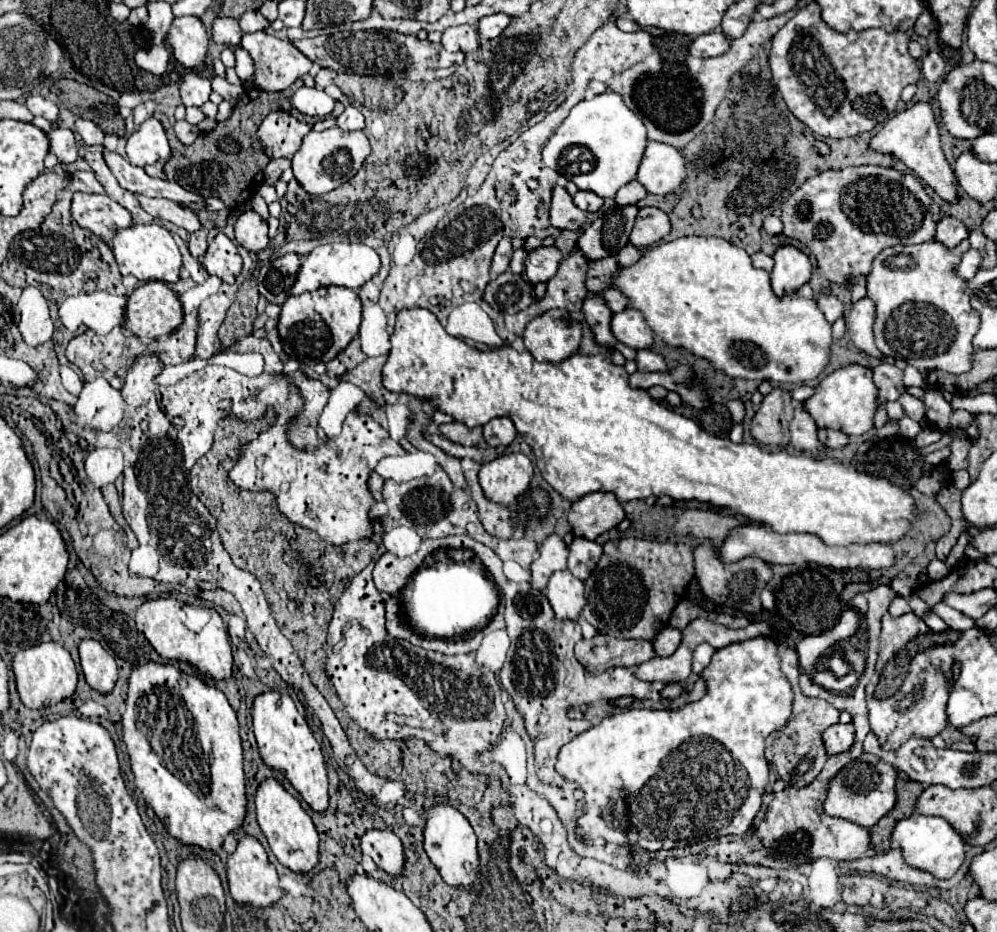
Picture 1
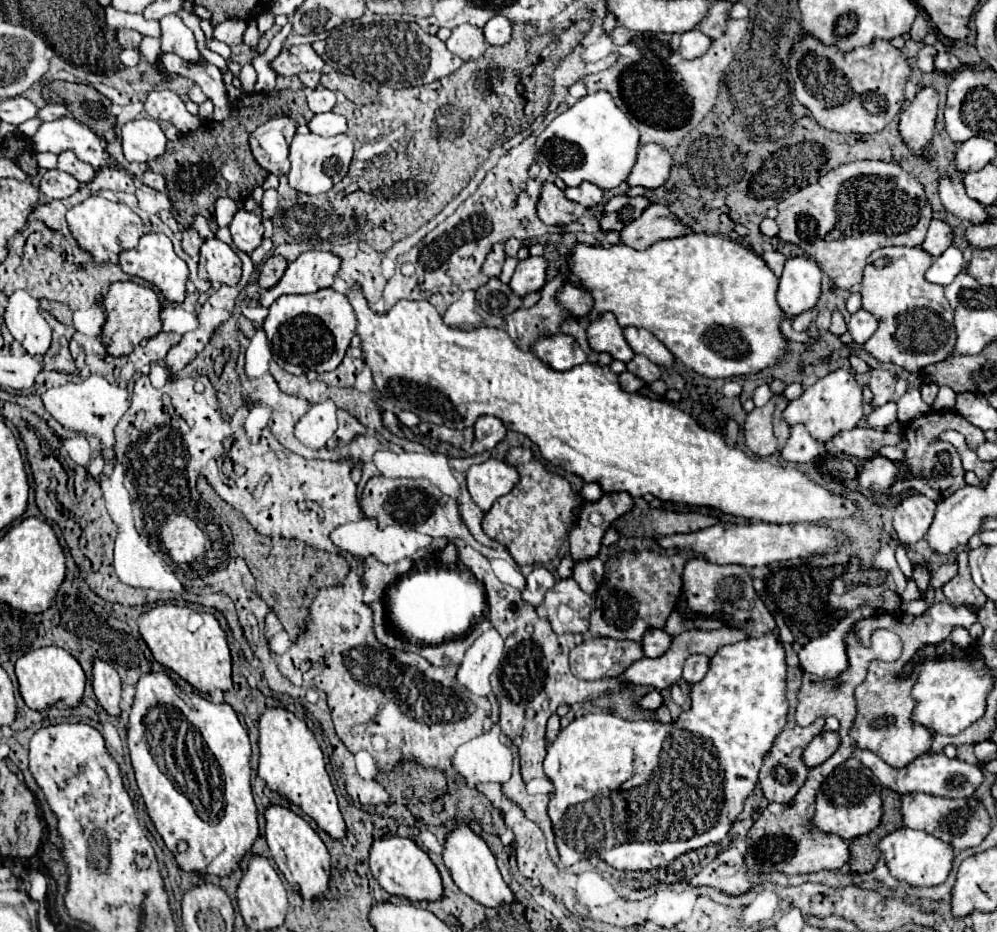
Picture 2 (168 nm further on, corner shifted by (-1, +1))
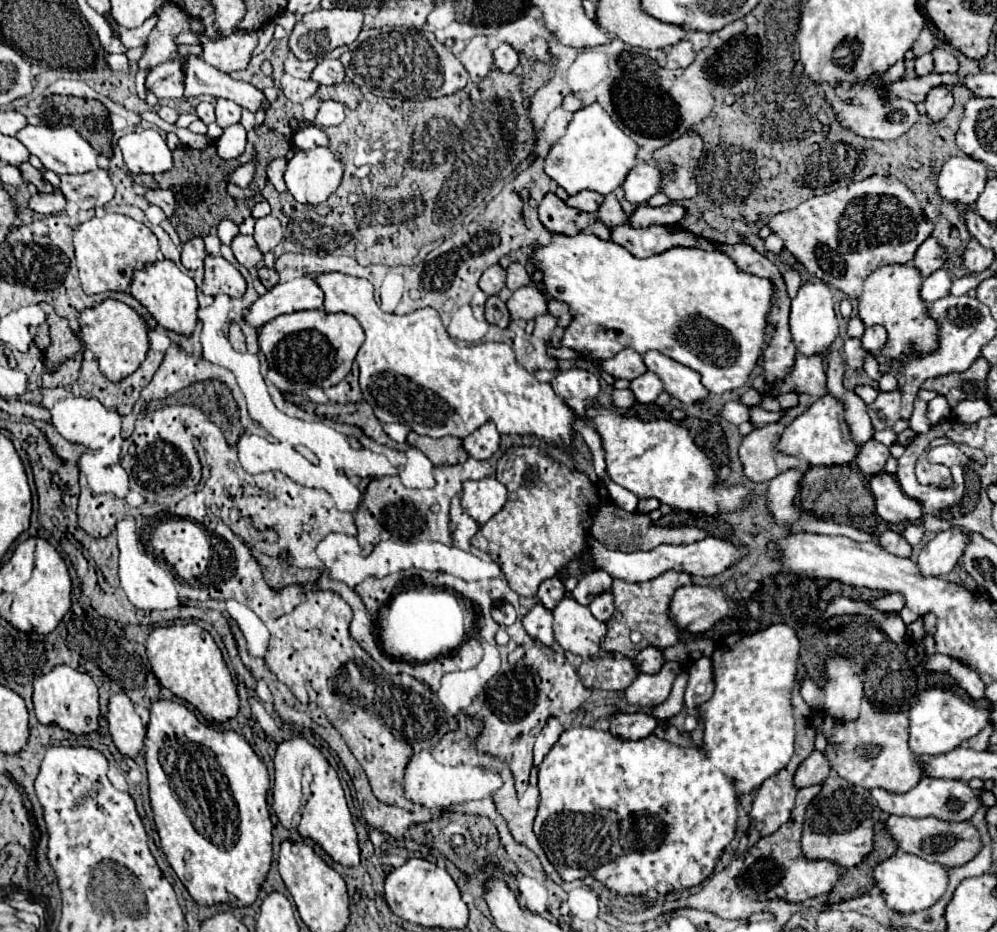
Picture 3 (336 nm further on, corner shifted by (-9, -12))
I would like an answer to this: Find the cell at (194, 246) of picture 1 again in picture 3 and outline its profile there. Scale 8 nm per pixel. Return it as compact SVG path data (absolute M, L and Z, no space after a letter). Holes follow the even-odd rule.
M195 237L191 241L187 241L183 245L183 251L181 251L181 263L187 267L187 269L201 269L203 267L203 259L207 257L207 251L205 251L205 245L203 245L203 239L201 237Z

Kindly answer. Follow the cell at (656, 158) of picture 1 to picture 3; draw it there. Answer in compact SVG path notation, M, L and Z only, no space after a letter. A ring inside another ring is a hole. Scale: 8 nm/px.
M639 163L637 167L633 167L629 171L629 175L623 183L625 199L635 203L635 205L641 205L649 197L659 193L659 183L661 183L659 169L655 165L649 165L649 163Z

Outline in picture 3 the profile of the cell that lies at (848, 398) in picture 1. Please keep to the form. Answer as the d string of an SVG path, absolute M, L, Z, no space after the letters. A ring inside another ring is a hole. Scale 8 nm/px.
M823 395L817 399L803 415L799 415L781 435L777 445L779 451L795 455L809 465L845 465L857 455L857 443L851 437L851 429L845 423L845 405L833 395Z

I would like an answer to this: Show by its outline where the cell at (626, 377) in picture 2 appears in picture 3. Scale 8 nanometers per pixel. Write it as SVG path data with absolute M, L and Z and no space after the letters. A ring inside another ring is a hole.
M613 389L613 405L619 409L629 409L635 403L631 389Z

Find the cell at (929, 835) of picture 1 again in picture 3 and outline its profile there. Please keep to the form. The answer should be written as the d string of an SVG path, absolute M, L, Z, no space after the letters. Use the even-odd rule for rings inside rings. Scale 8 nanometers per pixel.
M897 851L893 857L885 859L883 863L879 863L873 871L873 877L881 889L881 893L887 899L887 905L895 911L901 913L915 913L915 911L923 911L927 907L931 907L935 901L939 901L947 889L947 869L939 863L931 863L923 857L905 853L905 851Z

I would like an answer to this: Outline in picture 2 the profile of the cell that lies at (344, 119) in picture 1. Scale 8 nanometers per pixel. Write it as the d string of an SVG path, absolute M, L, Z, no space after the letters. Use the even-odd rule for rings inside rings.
M327 112L327 114L315 114L307 122L307 126L309 126L309 130L313 134L319 134L319 136L335 136L335 134L343 134L347 130L347 120L341 114Z

